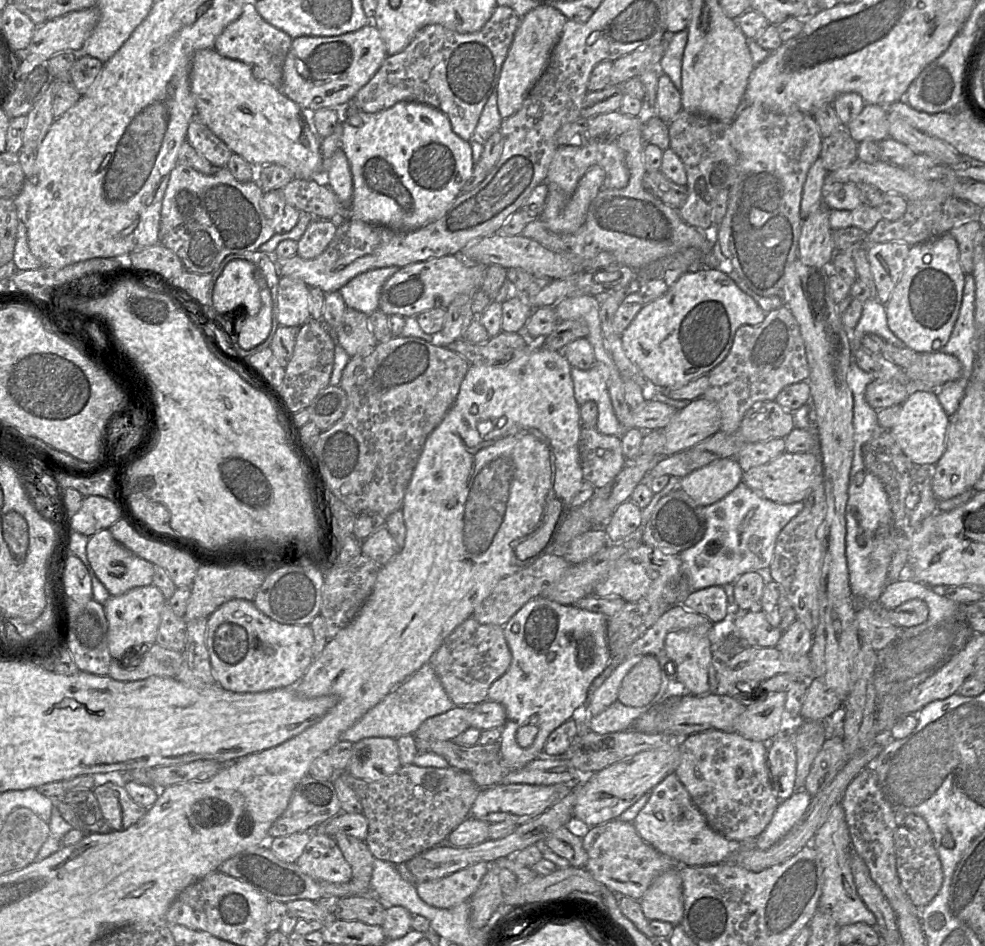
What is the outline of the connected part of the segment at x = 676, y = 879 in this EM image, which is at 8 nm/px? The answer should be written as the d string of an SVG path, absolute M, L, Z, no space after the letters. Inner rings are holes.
M678 867L661 873L639 900L644 916L650 920L681 923L684 904L682 879Z

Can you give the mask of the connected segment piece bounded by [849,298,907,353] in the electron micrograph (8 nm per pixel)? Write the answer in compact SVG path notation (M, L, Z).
M868 298L863 303L861 317L854 330L849 334L852 353L862 348L861 341L867 334L875 334L897 348L907 348L889 329L885 306L876 298Z

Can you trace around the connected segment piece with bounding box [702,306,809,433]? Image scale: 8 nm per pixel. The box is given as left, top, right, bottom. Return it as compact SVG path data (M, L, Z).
M782 306L765 316L760 325L744 325L736 331L727 357L708 374L709 385L702 397L718 405L721 412L719 430L725 433L737 431L745 413L756 403L773 401L786 386L807 381L809 378L804 342L799 325L790 310L786 306Z

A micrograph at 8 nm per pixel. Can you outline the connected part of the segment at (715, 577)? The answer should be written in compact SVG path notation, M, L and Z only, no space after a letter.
M744 482L721 500L704 506L706 530L703 538L679 554L691 590L722 586L727 594L729 615L734 616L739 611L734 599L734 582L747 571L769 569L780 532L803 508L804 501L780 504L764 498Z

